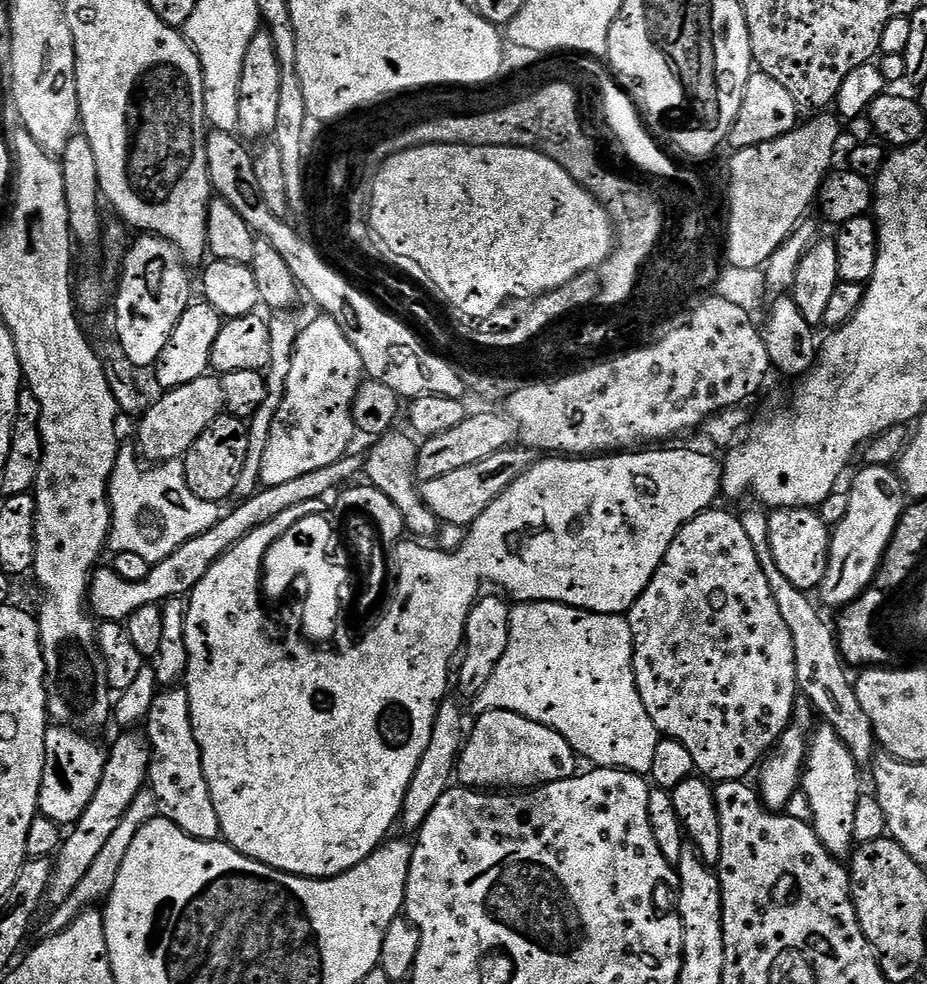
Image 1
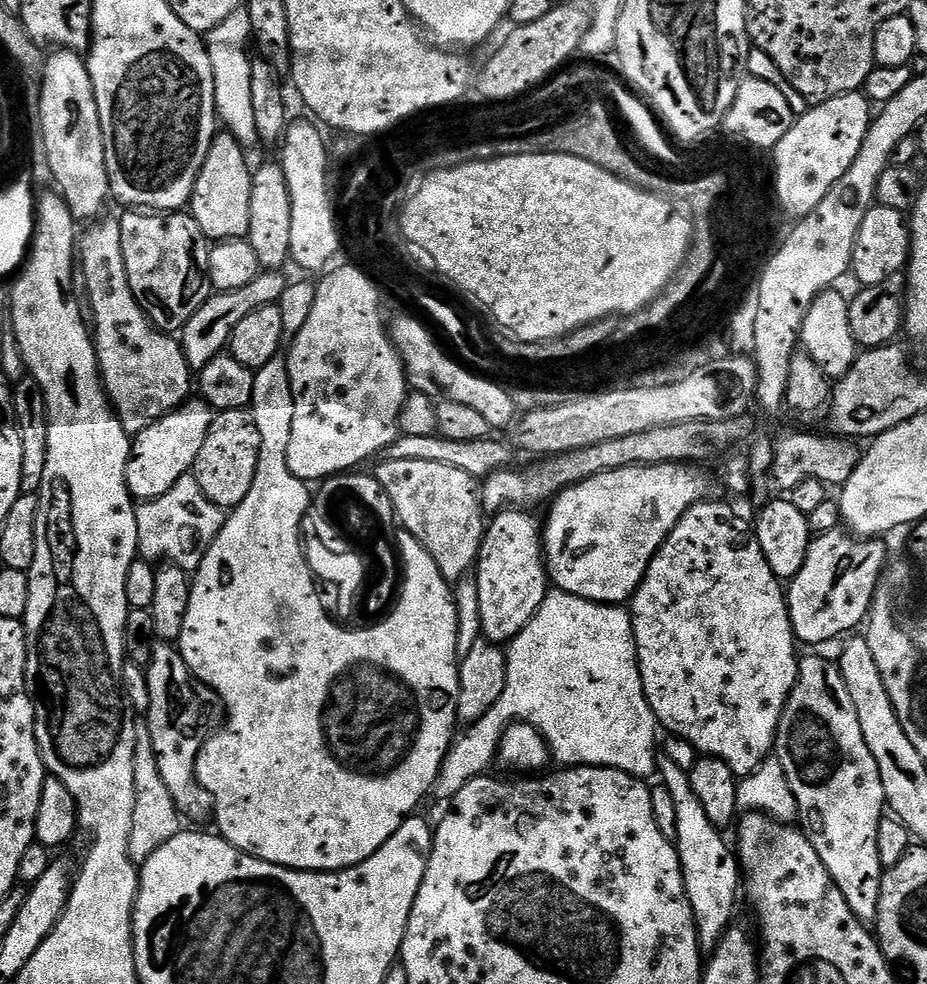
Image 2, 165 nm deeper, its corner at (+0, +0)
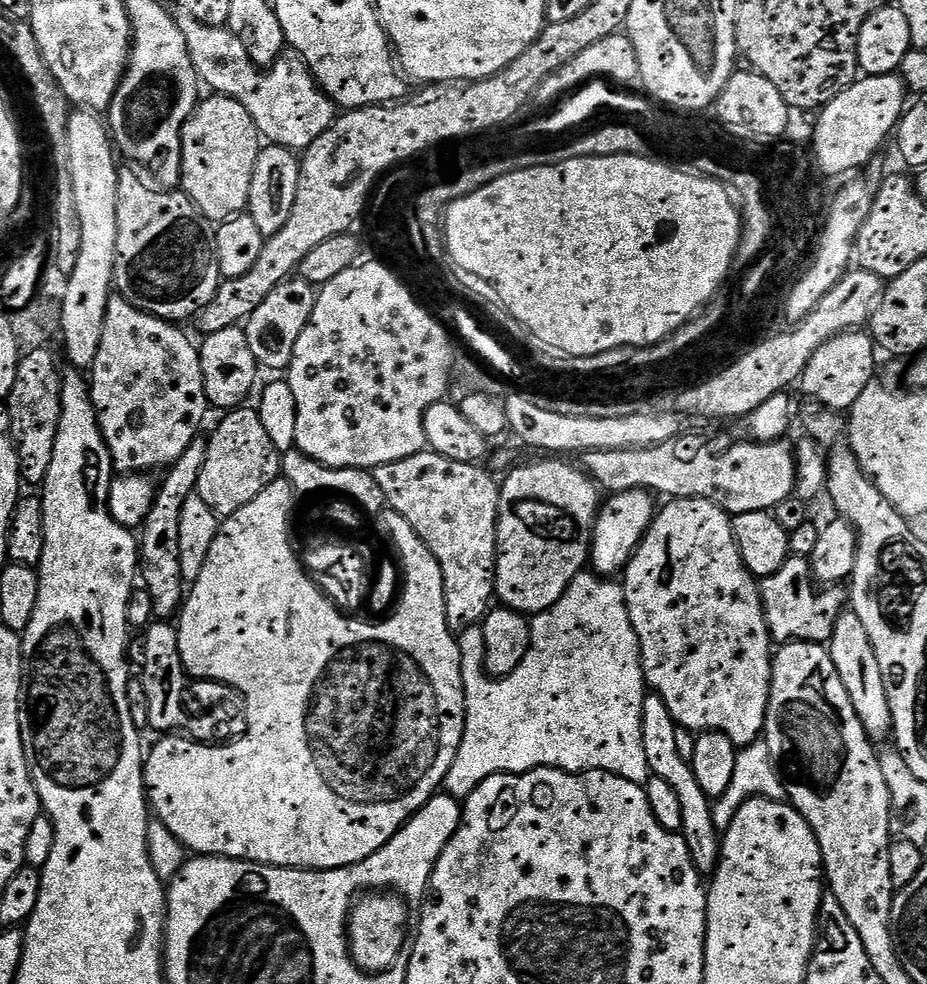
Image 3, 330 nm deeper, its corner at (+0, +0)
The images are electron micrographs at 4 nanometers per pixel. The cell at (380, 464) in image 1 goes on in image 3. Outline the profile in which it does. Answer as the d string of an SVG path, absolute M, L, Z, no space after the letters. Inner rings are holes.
M425 450L374 470L387 507L410 522L414 534L422 538L442 570L446 622L453 634L479 625L488 615L496 595L496 523L500 513L500 484L491 476L493 473L485 468L480 464L454 462L454 458Z

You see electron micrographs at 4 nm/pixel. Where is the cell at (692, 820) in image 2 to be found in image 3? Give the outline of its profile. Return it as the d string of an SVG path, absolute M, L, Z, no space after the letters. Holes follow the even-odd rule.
M655 694L645 695L642 706L642 746L646 746L646 762L651 775L666 778L670 786L674 786L674 794L678 794L678 802L682 802L682 835L692 855L694 866L702 874L716 871L716 864L720 861L721 837L713 818L713 805L707 794L698 786L698 778L694 778L691 763L678 754L678 725L670 714L666 702Z

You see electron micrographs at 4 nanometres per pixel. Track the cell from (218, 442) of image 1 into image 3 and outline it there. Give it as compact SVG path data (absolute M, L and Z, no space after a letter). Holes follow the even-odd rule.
M241 406L235 410L229 411L228 416L216 429L213 430L212 436L207 437L208 449L206 450L206 462L202 462L202 470L198 474L195 495L210 506L210 510L216 512L217 517L227 518L232 516L242 506L254 502L266 486L270 486L275 480L281 479L282 476L282 452L281 449L274 446L270 434L266 434L266 426L262 426L262 418L255 407Z

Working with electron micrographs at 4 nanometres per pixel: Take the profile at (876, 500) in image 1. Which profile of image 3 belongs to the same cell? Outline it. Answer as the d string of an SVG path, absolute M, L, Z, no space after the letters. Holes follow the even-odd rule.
M789 555L782 567L774 574L763 577L759 585L768 634L777 645L791 644L793 640L805 640L807 644L824 644L831 640L834 626L841 612L845 611L846 596L836 586L821 590L812 579L812 566L805 557Z

